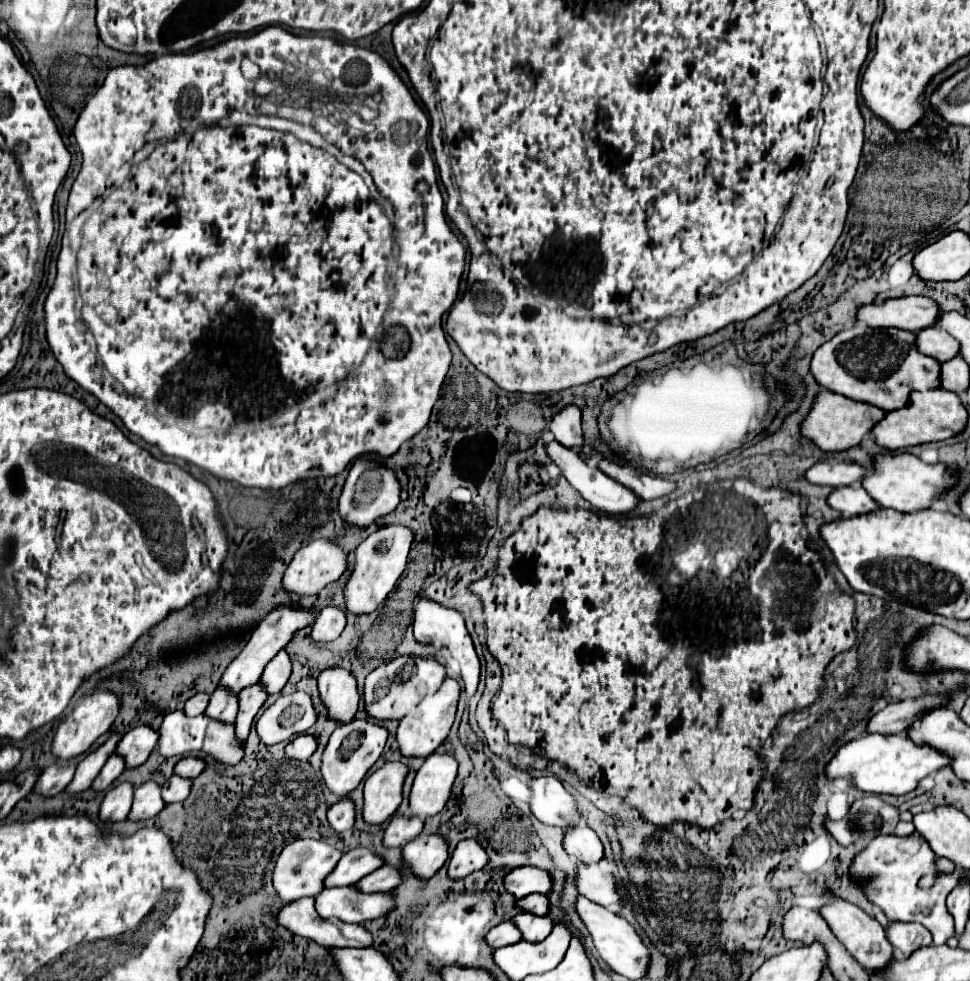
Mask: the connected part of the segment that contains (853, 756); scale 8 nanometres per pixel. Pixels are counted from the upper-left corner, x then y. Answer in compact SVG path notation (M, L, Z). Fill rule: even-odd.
M905 733L897 735L865 735L855 741L845 743L833 761L825 767L825 773L829 779L853 775L855 787L867 793L889 793L889 795L903 795L917 787L917 783L927 777L933 771L939 771L941 767L951 765L951 759L929 747L929 745L917 745L913 739L909 739Z

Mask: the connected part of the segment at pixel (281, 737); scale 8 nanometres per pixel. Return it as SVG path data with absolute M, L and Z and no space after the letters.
M295 691L281 695L263 711L257 721L257 733L265 745L275 745L305 733L317 721L317 711L307 693Z

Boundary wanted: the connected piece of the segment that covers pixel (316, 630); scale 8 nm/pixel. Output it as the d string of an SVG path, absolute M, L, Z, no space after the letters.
M327 605L321 609L321 613L315 619L315 625L311 629L311 637L315 641L335 641L341 631L345 629L345 611L333 605Z

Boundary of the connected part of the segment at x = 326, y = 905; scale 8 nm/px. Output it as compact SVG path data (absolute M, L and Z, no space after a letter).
M357 885L331 887L331 889L325 889L323 893L317 895L315 909L321 917L337 917L337 919L343 919L347 923L365 923L365 921L373 921L373 919L389 915L395 909L395 895L391 891L363 893L357 889Z

